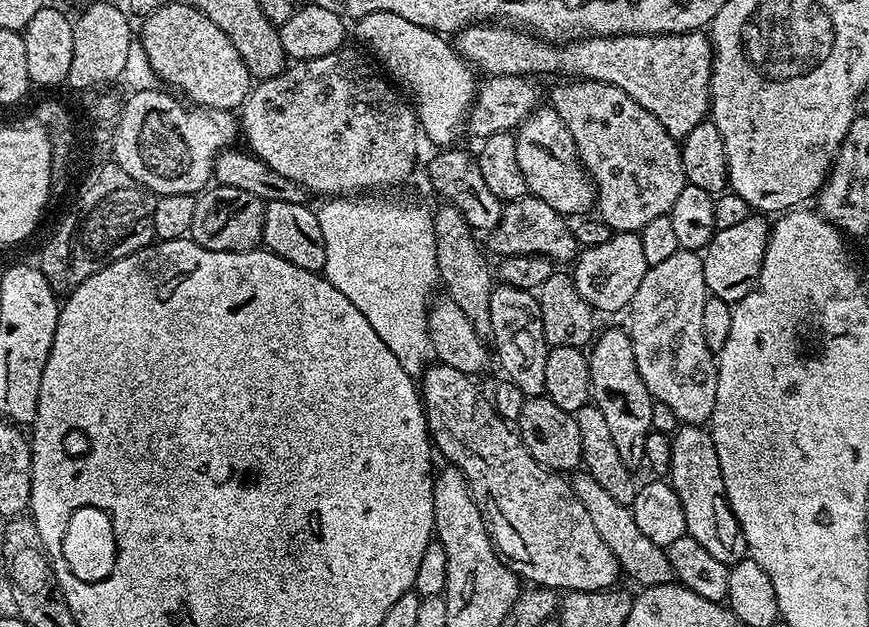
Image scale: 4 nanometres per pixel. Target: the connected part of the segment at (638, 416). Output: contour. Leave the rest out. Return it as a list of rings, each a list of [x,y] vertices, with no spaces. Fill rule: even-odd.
[[[620,327],[608,328],[602,332],[595,337],[588,352],[592,383],[591,403],[596,404],[598,410],[602,410],[610,435],[614,438],[614,446],[618,446],[622,462],[629,469],[636,470],[639,464],[645,463],[644,447],[648,433],[652,431],[650,410],[654,401],[648,392],[648,387],[638,374],[638,366],[634,362],[634,346],[627,331]]]

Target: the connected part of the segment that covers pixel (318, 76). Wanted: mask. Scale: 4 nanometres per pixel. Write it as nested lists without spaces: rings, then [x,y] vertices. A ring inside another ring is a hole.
[[[345,46],[339,48],[334,54],[326,54],[322,58],[293,63],[291,66],[285,67],[284,71],[279,72],[274,78],[259,81],[249,92],[238,112],[238,124],[242,129],[242,136],[248,139],[247,147],[252,155],[262,162],[266,162],[266,166],[278,170],[278,174],[286,174],[286,178],[298,182],[306,190],[312,190],[312,188],[360,188],[363,184],[402,183],[411,174],[412,167],[416,164],[416,132],[418,136],[416,114],[413,105],[379,71],[376,73],[368,65],[367,58],[369,59],[369,57],[363,51],[360,52],[355,52],[351,46]]]

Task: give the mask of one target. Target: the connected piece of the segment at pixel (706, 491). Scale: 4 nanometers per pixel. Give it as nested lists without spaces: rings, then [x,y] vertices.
[[[681,426],[672,436],[672,453],[670,454],[670,466],[668,476],[672,489],[678,494],[682,502],[682,514],[686,514],[687,535],[693,536],[712,557],[718,558],[718,562],[729,566],[745,559],[748,543],[742,534],[742,526],[738,518],[728,505],[726,486],[722,482],[722,466],[718,466],[718,450],[714,450],[711,431],[704,426]]]

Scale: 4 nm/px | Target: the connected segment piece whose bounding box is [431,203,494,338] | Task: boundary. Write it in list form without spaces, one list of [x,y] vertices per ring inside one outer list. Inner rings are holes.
[[[441,203],[439,205],[439,207],[440,207],[440,209],[438,209],[437,212],[433,211],[431,213],[432,229],[434,230],[434,234],[436,235],[436,270],[437,270],[437,273],[438,273],[439,283],[441,285],[444,283],[443,291],[448,295],[449,298],[452,299],[452,301],[454,302],[454,306],[458,306],[458,310],[462,310],[462,314],[466,314],[466,318],[470,318],[470,326],[472,326],[474,328],[477,335],[479,335],[481,338],[491,337],[492,327],[490,326],[490,294],[492,293],[492,290],[493,290],[493,287],[494,287],[494,272],[493,272],[493,269],[490,267],[490,264],[489,264],[489,268],[488,268],[487,262],[484,261],[485,253],[482,251],[482,248],[481,248],[482,253],[480,253],[480,248],[479,248],[478,245],[476,245],[475,238],[472,237],[472,236],[475,236],[474,235],[474,230],[466,222],[466,218],[462,218],[462,214],[452,204]]]

